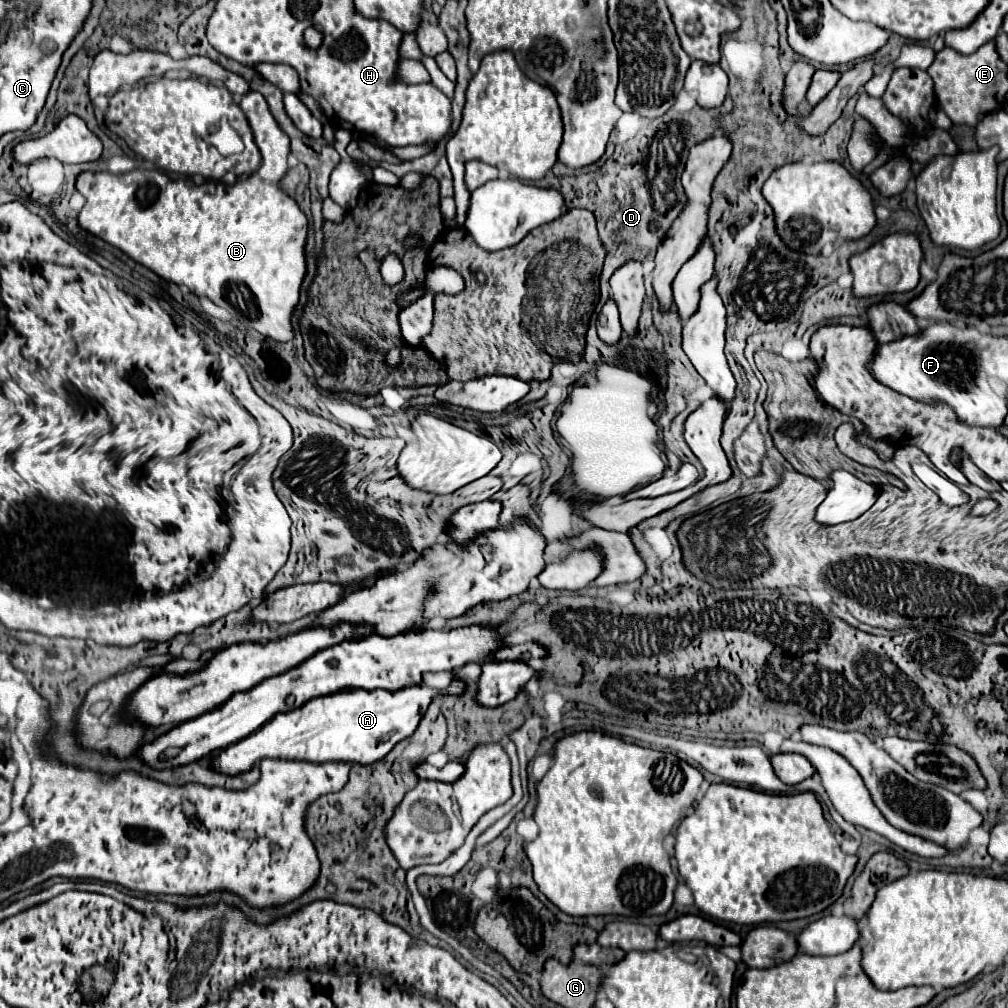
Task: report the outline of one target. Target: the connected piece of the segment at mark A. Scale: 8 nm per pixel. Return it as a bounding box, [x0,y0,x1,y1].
[210,677,466,775]

